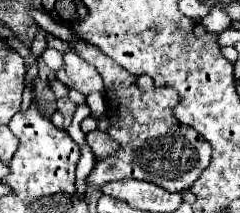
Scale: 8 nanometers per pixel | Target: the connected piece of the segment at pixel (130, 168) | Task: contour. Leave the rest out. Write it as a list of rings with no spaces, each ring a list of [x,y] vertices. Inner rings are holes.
[[[69,43],[77,55],[91,61],[105,83],[105,99],[109,105],[109,117],[113,121],[109,135],[119,141],[115,157],[99,161],[87,177],[87,187],[103,187],[111,181],[139,179],[155,183],[167,191],[181,193],[189,189],[203,173],[211,159],[211,145],[199,137],[191,127],[179,123],[173,109],[181,101],[179,91],[173,87],[151,87],[143,91],[137,85],[137,77],[119,67],[111,57],[103,55],[91,43]]]

